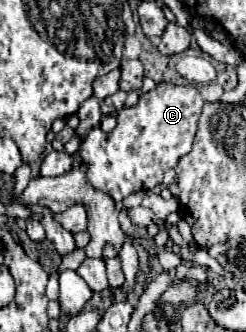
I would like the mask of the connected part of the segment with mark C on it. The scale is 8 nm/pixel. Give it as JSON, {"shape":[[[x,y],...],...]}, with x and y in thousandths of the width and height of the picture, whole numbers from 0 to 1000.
{"shape":[[[638,250],[638,262],[606,280],[581,280],[565,310],[549,322],[500,322],[476,340],[476,383],[443,401],[411,389],[370,389],[354,413],[337,419],[321,443],[321,467],[337,491],[362,497],[354,539],[386,569],[411,569],[443,581],[467,605],[492,605],[500,593],[549,581],[549,575],[589,575],[654,557],[663,521],[695,503],[720,503],[728,479],[752,473],[776,455],[793,395],[801,395],[801,358],[817,346],[825,298],[809,274],[776,256],[703,256],[703,250]]]}

